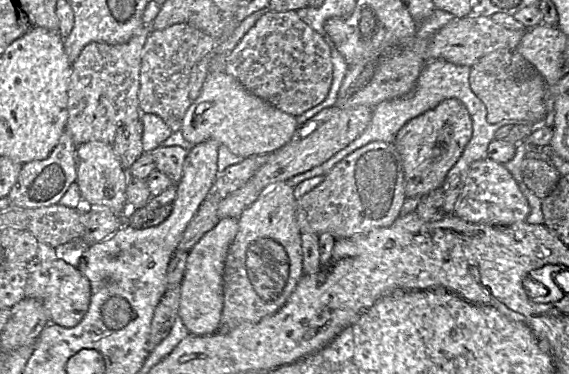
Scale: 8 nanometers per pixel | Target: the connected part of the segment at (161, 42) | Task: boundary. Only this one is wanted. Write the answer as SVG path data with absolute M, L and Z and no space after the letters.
M174 24L163 30L152 30L142 51L138 100L140 113L155 114L163 119L172 132L178 132L191 104L189 80L193 67L214 51L216 40L198 28Z

